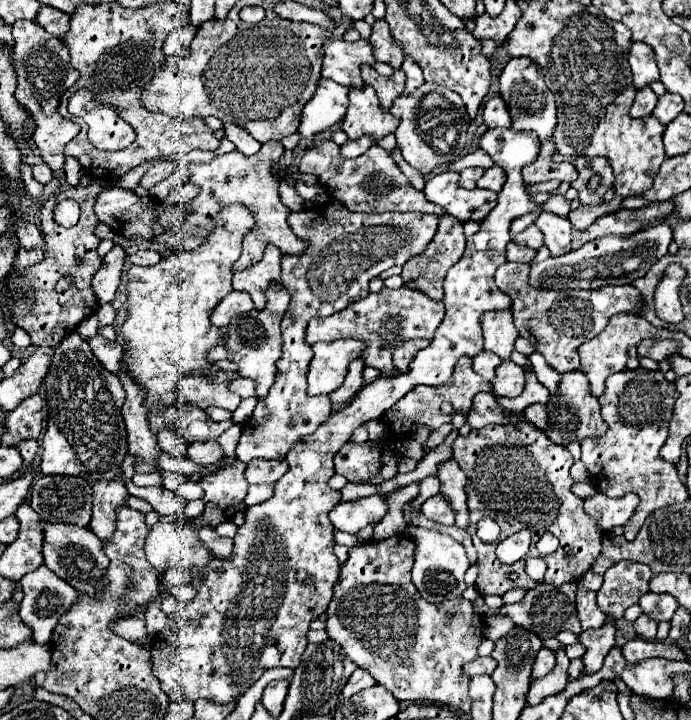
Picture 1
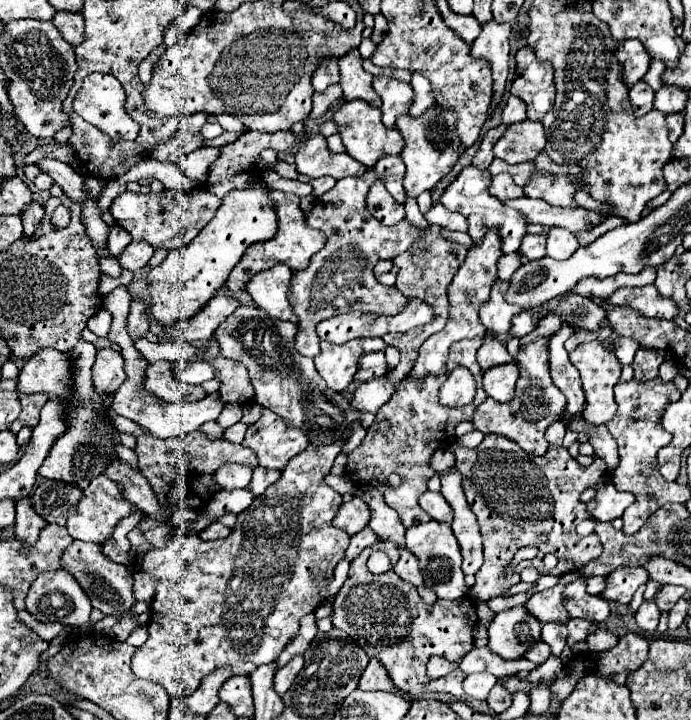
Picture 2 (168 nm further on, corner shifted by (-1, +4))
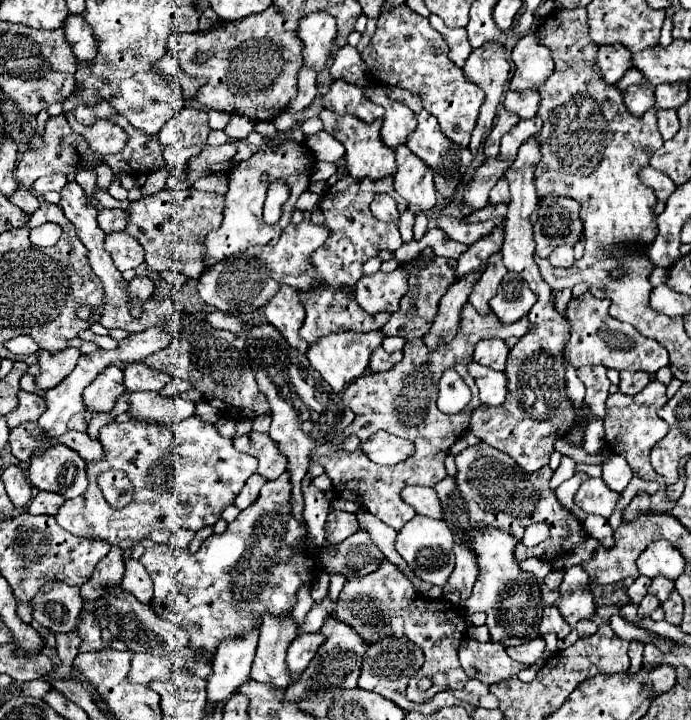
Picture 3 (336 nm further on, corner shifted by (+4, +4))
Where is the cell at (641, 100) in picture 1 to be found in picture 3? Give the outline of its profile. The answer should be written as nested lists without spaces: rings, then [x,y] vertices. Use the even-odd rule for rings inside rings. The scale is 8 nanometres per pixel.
[[[641,82],[637,86],[629,86],[623,92],[623,104],[627,106],[627,110],[633,116],[641,116],[645,114],[649,108],[653,108],[655,104],[655,96],[653,96],[653,88],[647,82]]]

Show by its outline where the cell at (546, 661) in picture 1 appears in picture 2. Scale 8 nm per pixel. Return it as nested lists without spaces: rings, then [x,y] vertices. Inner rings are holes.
[[[538,642],[536,646],[532,646],[526,654],[524,654],[524,658],[528,658],[530,662],[534,662],[534,664],[542,664],[542,662],[546,662],[548,658],[550,658],[550,648],[546,646],[546,642]]]

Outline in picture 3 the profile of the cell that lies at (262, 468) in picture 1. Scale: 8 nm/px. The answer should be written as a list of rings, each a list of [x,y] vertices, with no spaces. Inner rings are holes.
[[[259,474],[249,476],[249,480],[245,482],[243,490],[239,492],[239,496],[235,498],[235,502],[233,502],[233,504],[237,504],[237,508],[239,508],[239,510],[249,508],[249,506],[257,500],[257,494],[259,494],[259,490],[261,490],[261,486],[263,486],[263,484],[265,484],[265,478],[261,478]]]

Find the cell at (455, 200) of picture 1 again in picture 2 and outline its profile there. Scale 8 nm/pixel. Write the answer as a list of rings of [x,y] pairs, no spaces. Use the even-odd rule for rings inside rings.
[[[468,166],[442,192],[440,202],[450,212],[458,212],[458,214],[462,214],[468,220],[468,234],[472,236],[474,242],[478,242],[488,228],[496,226],[496,228],[500,228],[500,234],[502,234],[502,250],[506,254],[516,252],[518,246],[522,244],[522,238],[524,238],[526,228],[528,228],[528,222],[514,208],[506,208],[504,202],[498,202],[498,198],[490,196],[488,194],[488,186],[490,186],[490,172],[488,170],[478,170],[474,166]]]

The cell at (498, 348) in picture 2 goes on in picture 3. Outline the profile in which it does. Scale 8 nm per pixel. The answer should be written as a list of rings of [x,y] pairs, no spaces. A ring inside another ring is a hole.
[[[481,340],[473,352],[473,360],[481,366],[503,372],[509,350],[511,348],[505,344],[505,340]]]

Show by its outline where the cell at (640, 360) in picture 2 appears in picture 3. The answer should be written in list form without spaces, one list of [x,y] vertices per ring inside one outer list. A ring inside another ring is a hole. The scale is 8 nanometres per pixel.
[[[621,372],[621,382],[619,382],[619,392],[627,394],[627,396],[635,396],[639,394],[639,390],[643,390],[649,384],[651,376],[645,372]]]

